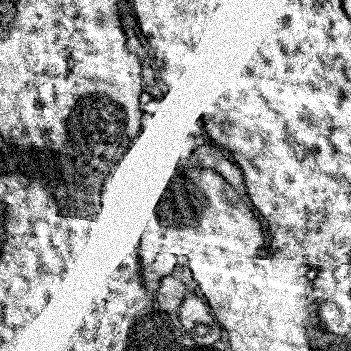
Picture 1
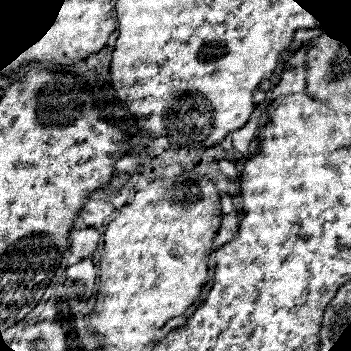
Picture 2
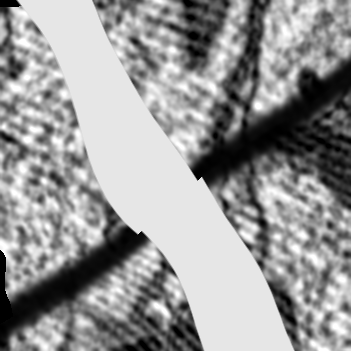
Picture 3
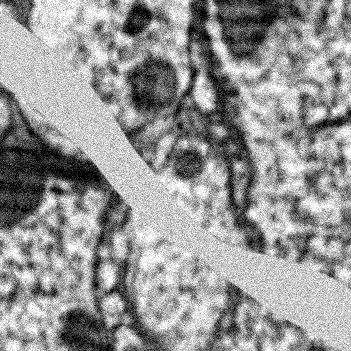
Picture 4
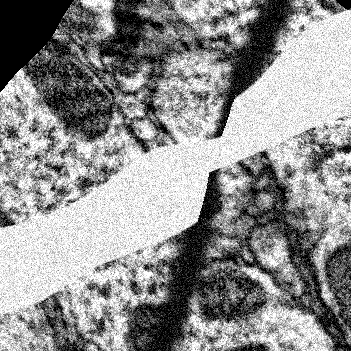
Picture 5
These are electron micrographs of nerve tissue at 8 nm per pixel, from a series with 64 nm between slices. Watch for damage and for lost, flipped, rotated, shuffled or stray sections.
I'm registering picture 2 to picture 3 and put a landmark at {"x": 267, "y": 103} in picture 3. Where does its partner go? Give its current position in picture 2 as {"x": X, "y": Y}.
{"x": 239, "y": 91}

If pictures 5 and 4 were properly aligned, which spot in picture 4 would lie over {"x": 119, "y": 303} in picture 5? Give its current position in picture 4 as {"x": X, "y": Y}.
{"x": 8, "y": 233}

